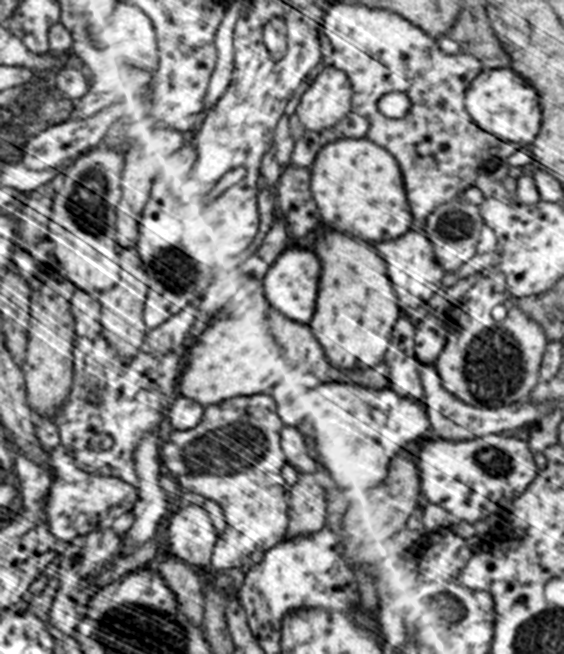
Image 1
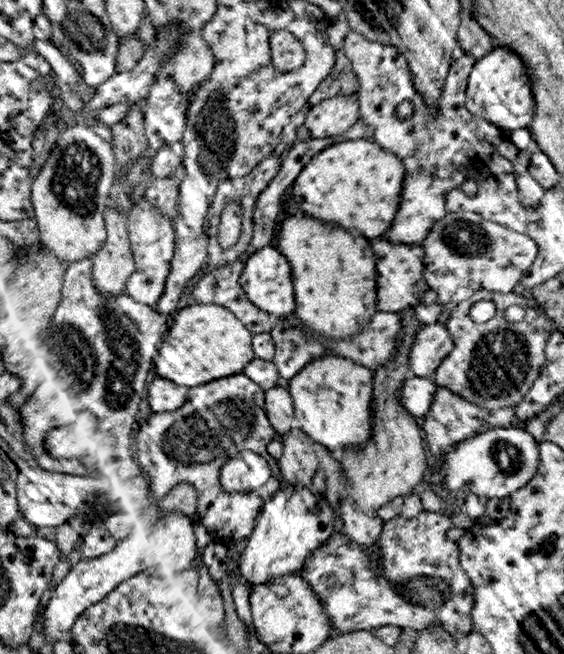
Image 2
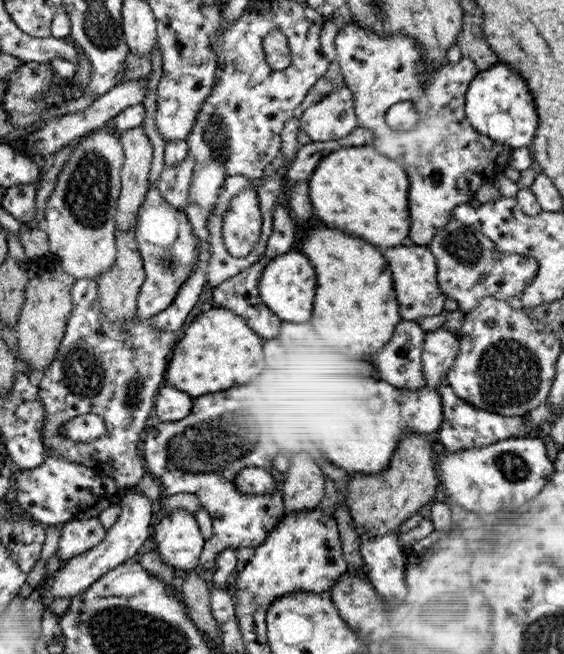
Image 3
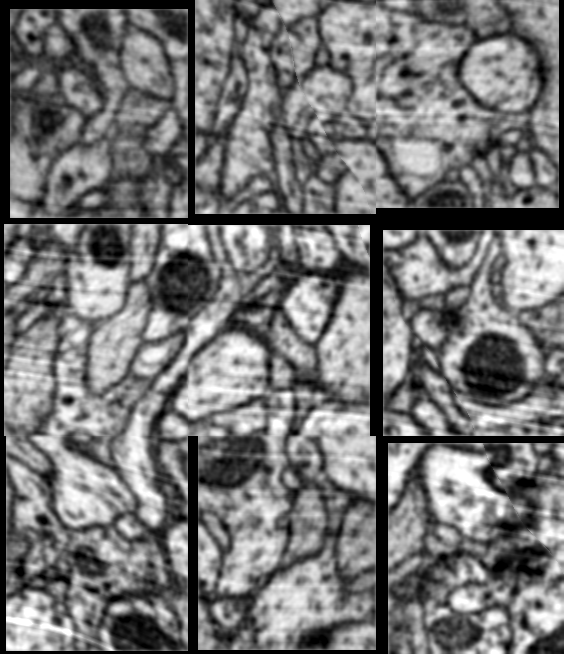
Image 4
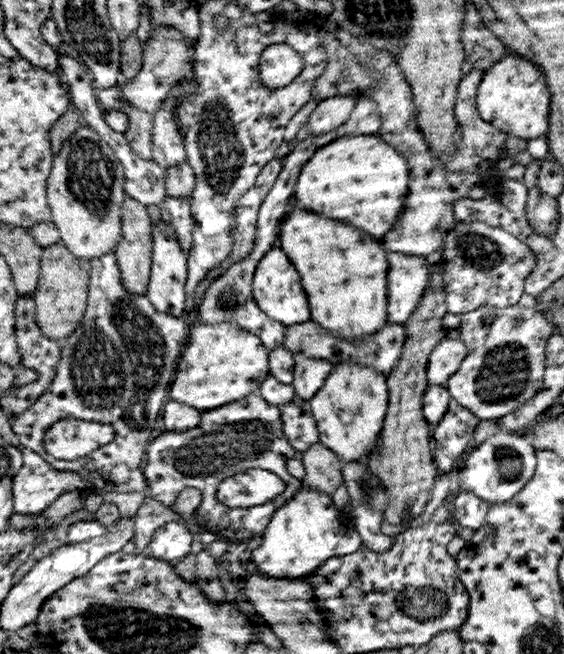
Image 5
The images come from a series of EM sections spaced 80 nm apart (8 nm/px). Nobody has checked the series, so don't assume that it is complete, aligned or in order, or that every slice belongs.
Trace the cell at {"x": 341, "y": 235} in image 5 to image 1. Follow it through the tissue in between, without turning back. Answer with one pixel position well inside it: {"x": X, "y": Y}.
{"x": 356, "y": 313}

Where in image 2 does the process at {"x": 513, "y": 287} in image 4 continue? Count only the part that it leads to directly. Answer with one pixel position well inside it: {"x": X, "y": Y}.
{"x": 559, "y": 231}

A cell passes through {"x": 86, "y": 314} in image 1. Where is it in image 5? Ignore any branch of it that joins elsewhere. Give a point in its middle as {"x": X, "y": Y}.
{"x": 118, "y": 370}

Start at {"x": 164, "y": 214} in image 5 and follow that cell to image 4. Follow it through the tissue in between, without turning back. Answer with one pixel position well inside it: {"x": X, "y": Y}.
{"x": 208, "y": 174}

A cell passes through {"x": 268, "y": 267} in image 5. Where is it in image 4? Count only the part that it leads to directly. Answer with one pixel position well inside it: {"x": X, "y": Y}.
{"x": 310, "y": 302}

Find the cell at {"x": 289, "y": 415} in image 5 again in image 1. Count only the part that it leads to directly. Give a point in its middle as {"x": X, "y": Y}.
{"x": 293, "y": 445}

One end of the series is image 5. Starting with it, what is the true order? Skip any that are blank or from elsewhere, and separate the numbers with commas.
5, 2, 3, 1, 4

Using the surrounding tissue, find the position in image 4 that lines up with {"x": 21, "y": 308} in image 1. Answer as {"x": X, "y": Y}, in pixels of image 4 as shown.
{"x": 12, "y": 330}

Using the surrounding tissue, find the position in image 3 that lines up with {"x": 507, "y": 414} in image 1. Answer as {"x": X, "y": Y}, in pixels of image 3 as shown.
{"x": 520, "y": 418}

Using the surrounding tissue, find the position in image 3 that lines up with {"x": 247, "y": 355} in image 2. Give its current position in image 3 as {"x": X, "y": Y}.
{"x": 256, "y": 365}

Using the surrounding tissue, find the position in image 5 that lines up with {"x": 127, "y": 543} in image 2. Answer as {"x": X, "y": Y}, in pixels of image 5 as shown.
{"x": 110, "y": 527}

